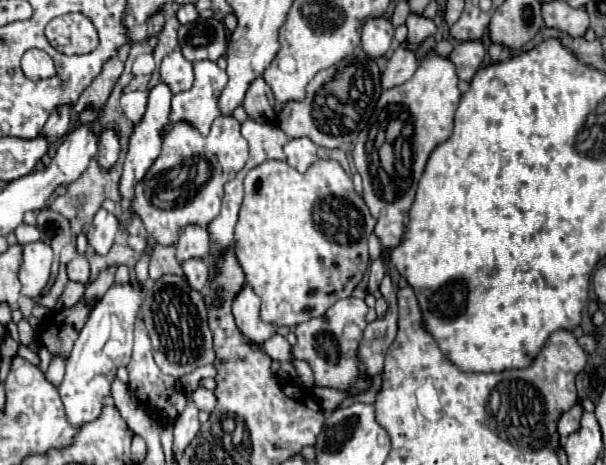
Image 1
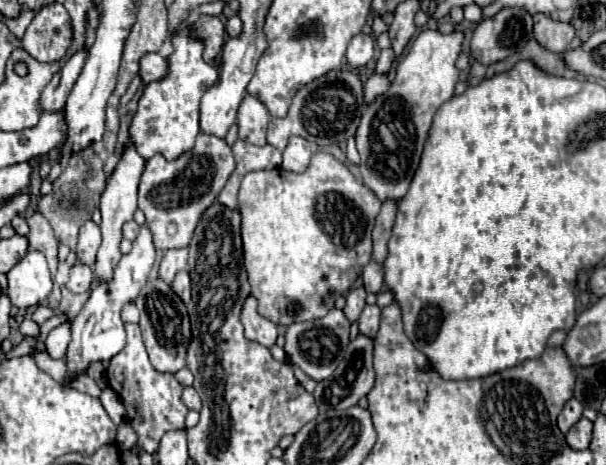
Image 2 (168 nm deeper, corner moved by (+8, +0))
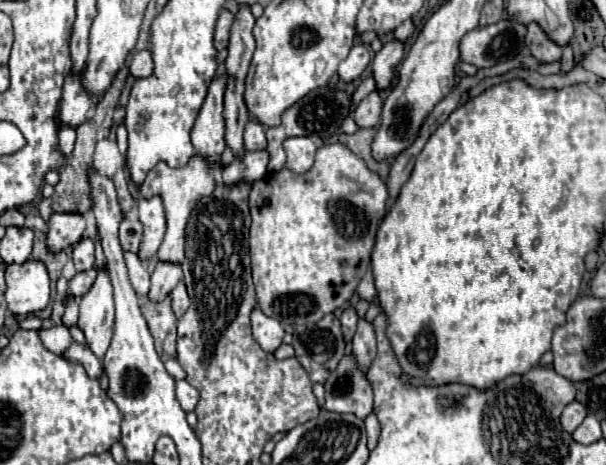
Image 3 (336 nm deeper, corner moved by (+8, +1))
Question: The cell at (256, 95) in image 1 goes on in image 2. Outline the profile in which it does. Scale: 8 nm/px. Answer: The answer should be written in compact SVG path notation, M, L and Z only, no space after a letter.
M245 95L239 113L237 113L237 125L239 125L239 139L249 141L253 145L265 145L267 125L269 125L269 111L267 107L253 95Z

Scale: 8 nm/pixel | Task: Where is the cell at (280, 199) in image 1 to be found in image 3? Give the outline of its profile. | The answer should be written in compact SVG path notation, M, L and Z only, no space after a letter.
M343 144L321 146L315 154L313 168L305 174L295 174L283 168L269 178L253 182L249 196L253 218L249 246L259 308L283 326L317 322L325 314L345 308L369 268L375 232L379 228L379 214L381 218L385 216L387 204L389 192L381 176L371 172L367 164Z

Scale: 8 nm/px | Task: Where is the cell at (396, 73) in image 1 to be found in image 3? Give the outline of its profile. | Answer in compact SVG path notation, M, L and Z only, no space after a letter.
M371 92L367 98L363 98L363 102L355 108L355 122L359 128L373 128L379 122L381 116L381 96L379 92Z

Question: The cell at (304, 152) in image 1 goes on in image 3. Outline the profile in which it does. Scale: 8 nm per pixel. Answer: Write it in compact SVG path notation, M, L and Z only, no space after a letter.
M301 136L301 138L289 138L283 142L285 154L287 154L287 168L293 172L307 172L311 170L315 162L315 144L311 138Z

